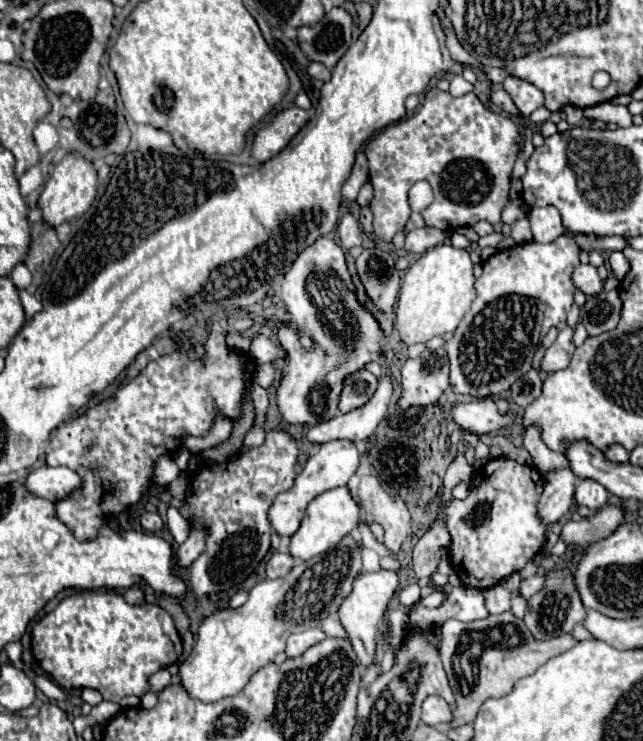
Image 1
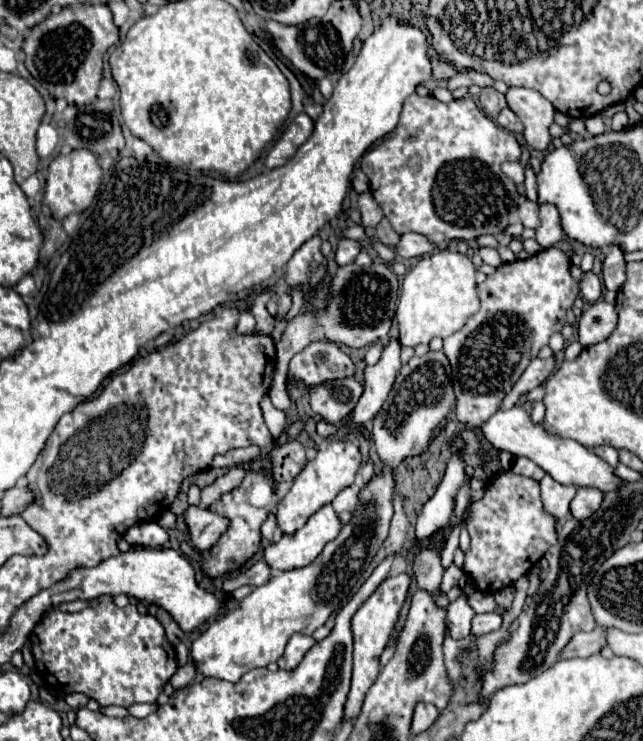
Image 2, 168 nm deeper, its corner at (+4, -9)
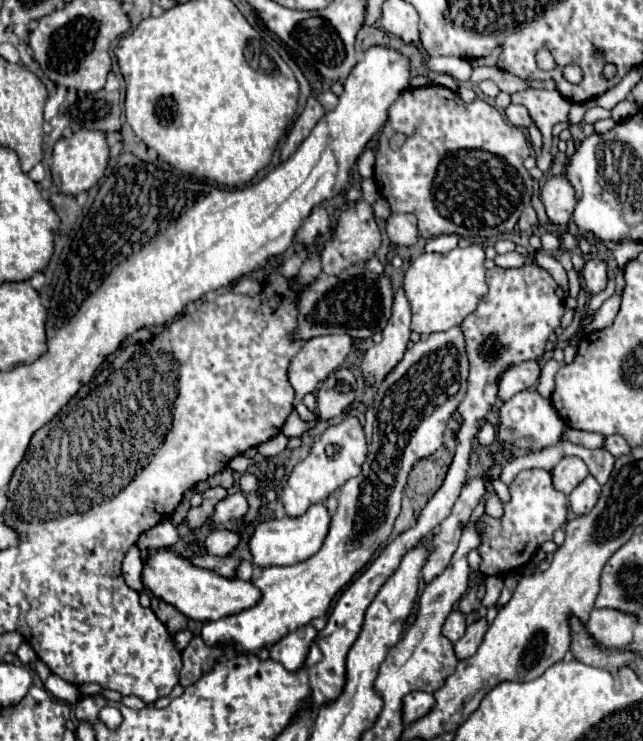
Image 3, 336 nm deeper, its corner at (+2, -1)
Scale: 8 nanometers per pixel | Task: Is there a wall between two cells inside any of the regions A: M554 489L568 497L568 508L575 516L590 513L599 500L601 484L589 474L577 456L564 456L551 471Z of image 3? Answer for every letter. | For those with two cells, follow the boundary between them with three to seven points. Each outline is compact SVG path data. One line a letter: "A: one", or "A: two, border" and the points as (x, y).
A: two, border (588, 473), (577, 485), (568, 497)

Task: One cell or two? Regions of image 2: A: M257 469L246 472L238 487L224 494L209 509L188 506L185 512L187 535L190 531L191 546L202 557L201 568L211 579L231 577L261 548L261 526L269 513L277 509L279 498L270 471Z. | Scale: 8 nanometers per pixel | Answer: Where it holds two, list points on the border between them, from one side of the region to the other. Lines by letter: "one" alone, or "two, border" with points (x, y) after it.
A: two, border (209, 509), (223, 515), (229, 523), (219, 538), (198, 554)

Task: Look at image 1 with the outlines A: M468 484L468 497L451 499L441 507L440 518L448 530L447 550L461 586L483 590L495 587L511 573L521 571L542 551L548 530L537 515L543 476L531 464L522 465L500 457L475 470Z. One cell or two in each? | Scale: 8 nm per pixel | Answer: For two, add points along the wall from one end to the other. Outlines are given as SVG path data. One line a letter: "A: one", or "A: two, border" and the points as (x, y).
A: one

